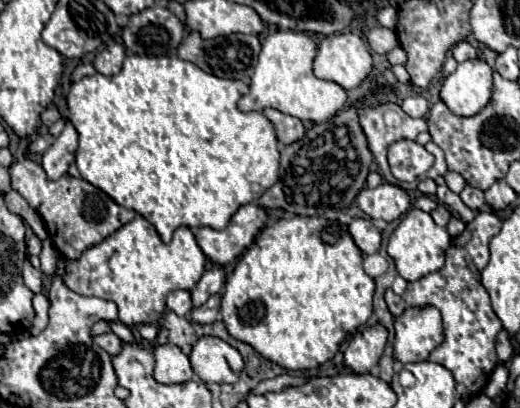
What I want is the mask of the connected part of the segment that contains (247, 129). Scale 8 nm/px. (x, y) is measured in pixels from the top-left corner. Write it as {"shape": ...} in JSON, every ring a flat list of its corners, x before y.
{"shape":[[127,55,123,61,123,69,119,75,105,77,101,73,95,73,91,77,83,77,75,81,69,89,67,95,67,105,69,105,69,121,79,133,79,149,77,149,77,169,85,181,91,185,103,189,113,201,119,205,137,211,141,217,145,217,149,223,155,225,159,237,169,243,173,237,173,231,181,225,185,227,213,227,213,229,225,229,231,215,245,203,257,201,269,187,273,187,279,179,279,141,275,137,275,127,273,123,263,117,263,113,249,111,243,113,239,111,237,102,244,94,249,92,249,87,241,81,235,79,219,79,211,73,205,73,197,65,183,61,179,57,141,57,141,55]]}

